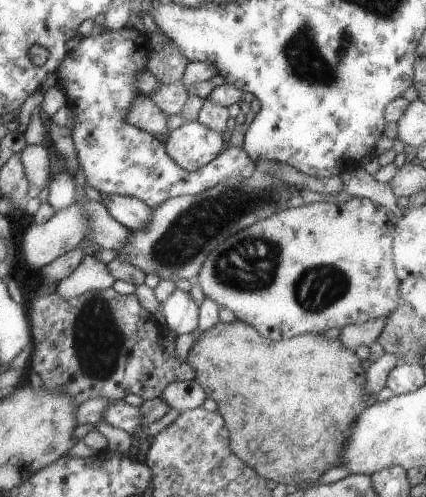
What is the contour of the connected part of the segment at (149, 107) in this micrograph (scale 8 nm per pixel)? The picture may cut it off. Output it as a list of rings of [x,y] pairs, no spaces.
[[[138,94],[133,101],[128,121],[138,129],[160,135],[168,130],[167,117],[167,113],[164,113],[150,96]]]

